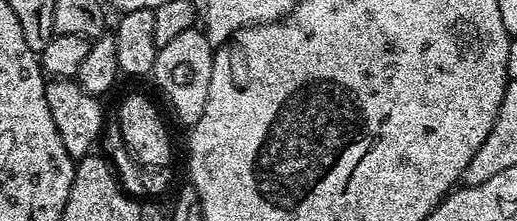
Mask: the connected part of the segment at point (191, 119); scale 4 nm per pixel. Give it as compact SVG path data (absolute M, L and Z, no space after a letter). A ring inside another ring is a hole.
M197 27L183 31L183 35L175 35L171 43L162 45L157 50L152 80L157 80L157 85L165 92L174 115L185 124L185 127L193 126L199 115L203 115L203 107L207 107L207 87L211 87L214 52L215 46Z

